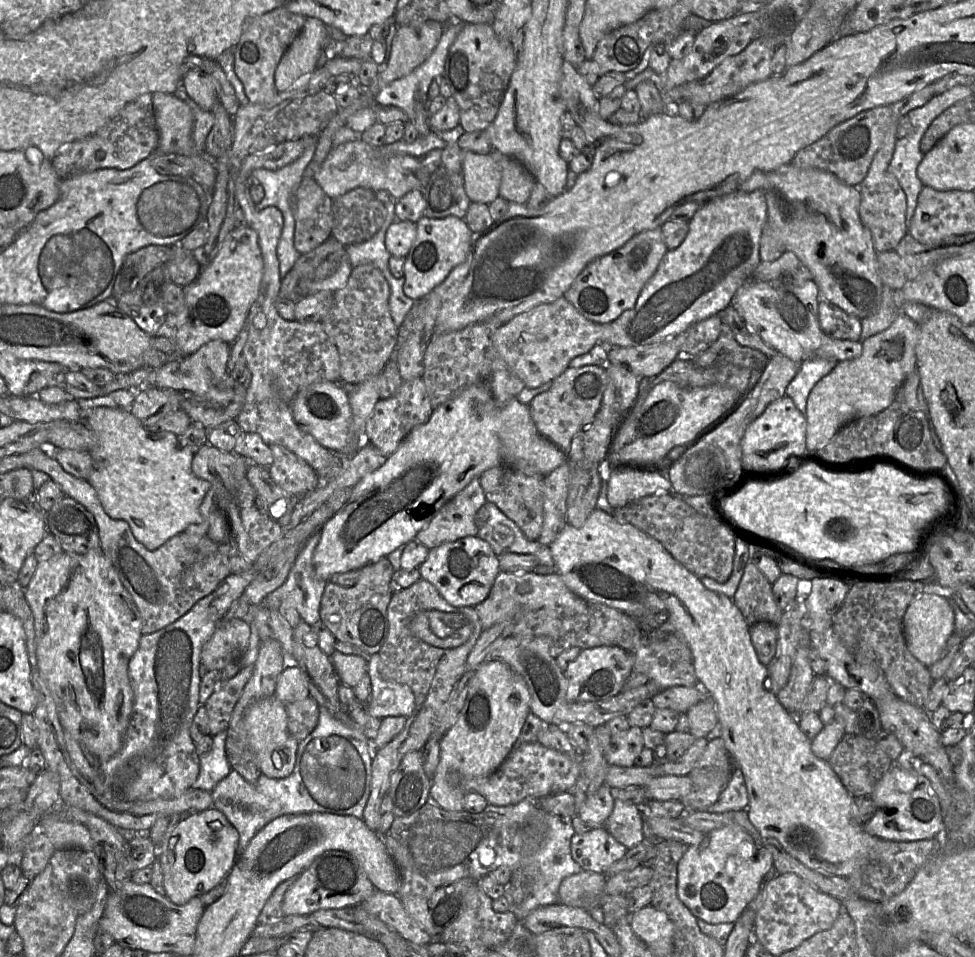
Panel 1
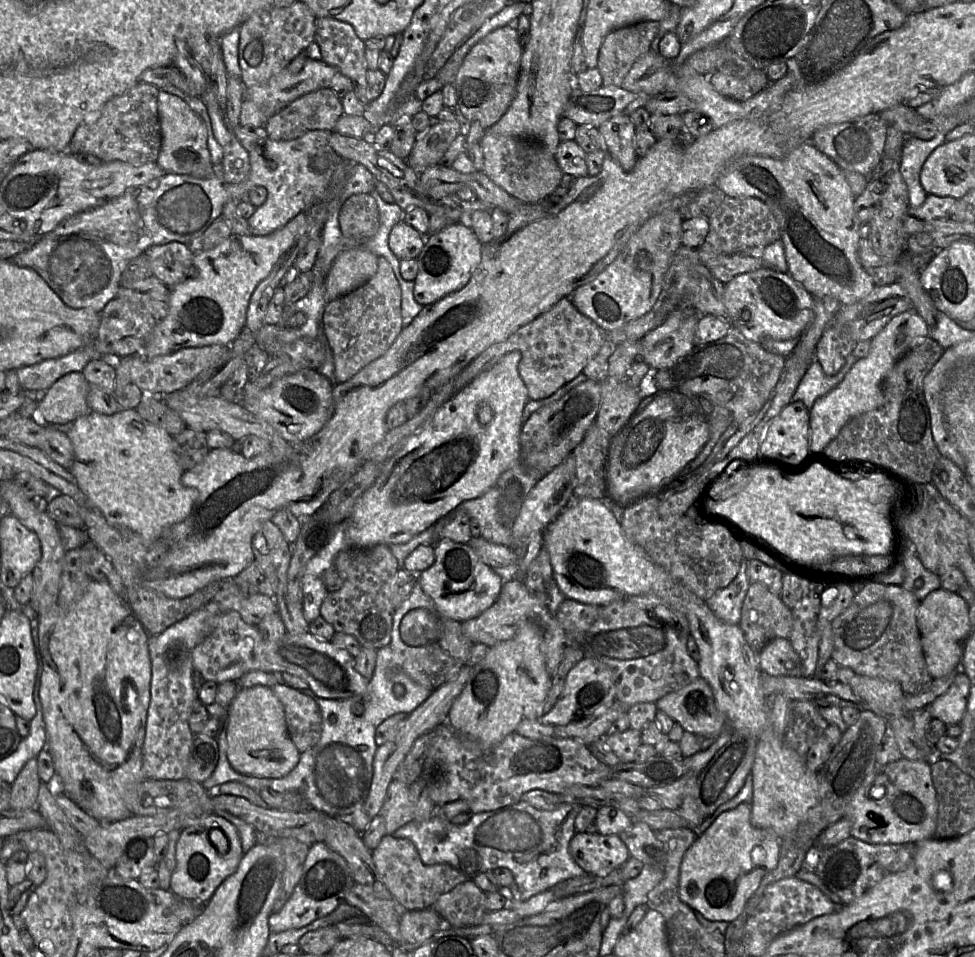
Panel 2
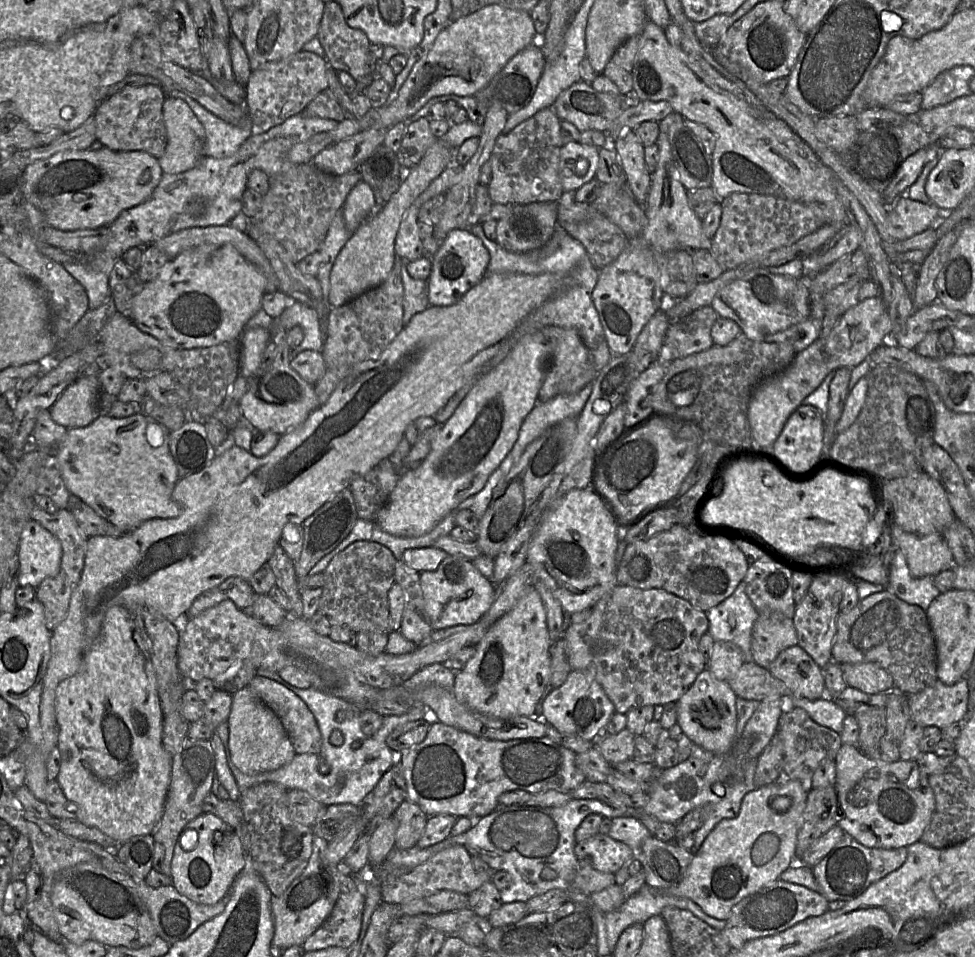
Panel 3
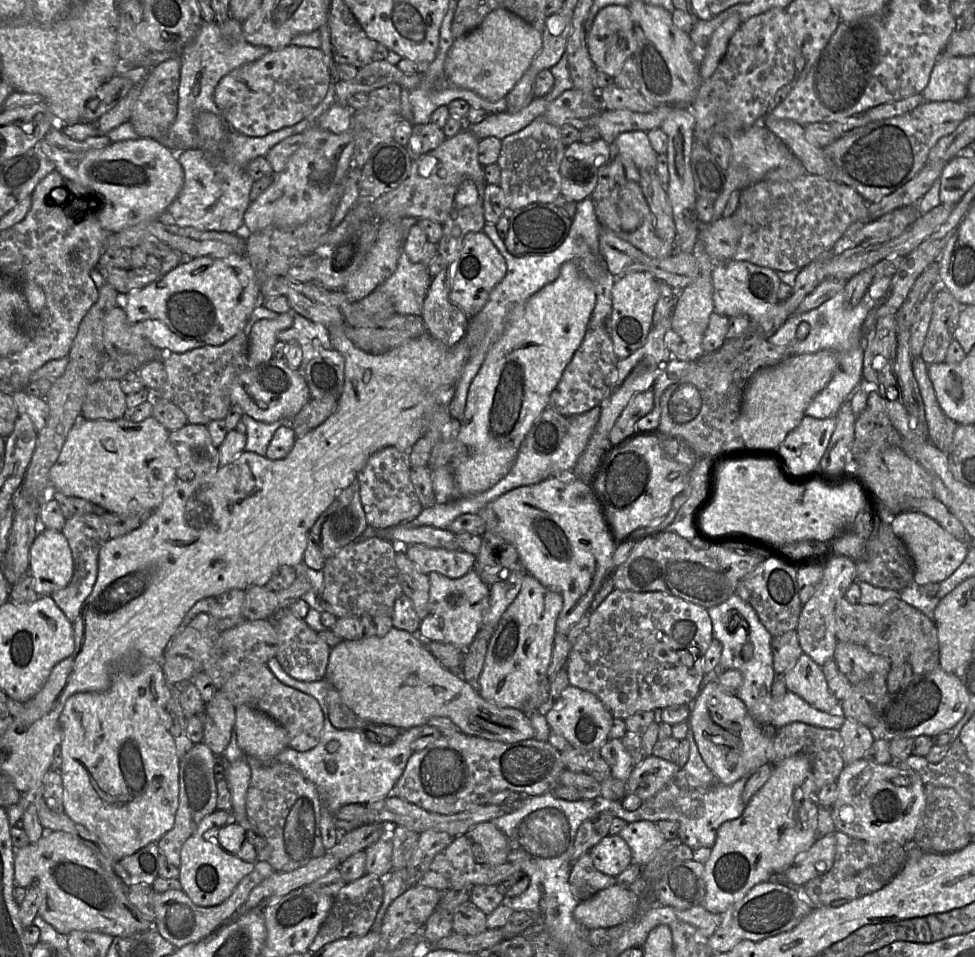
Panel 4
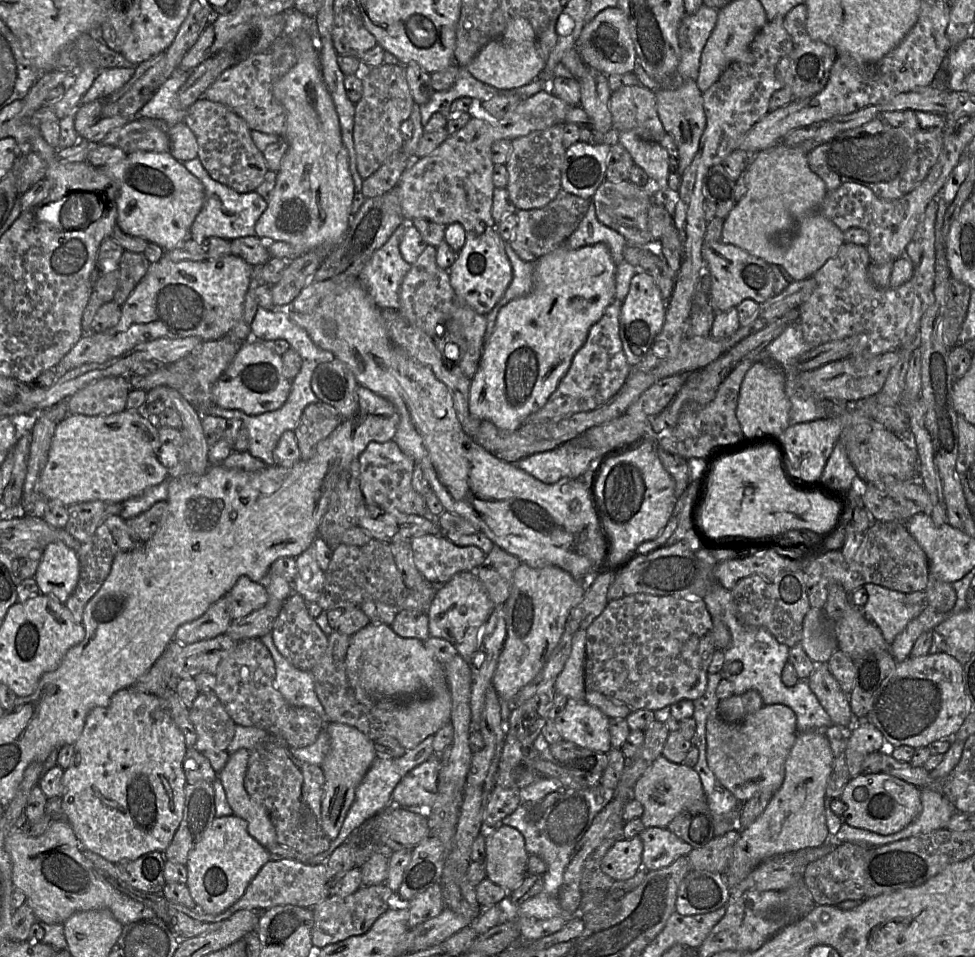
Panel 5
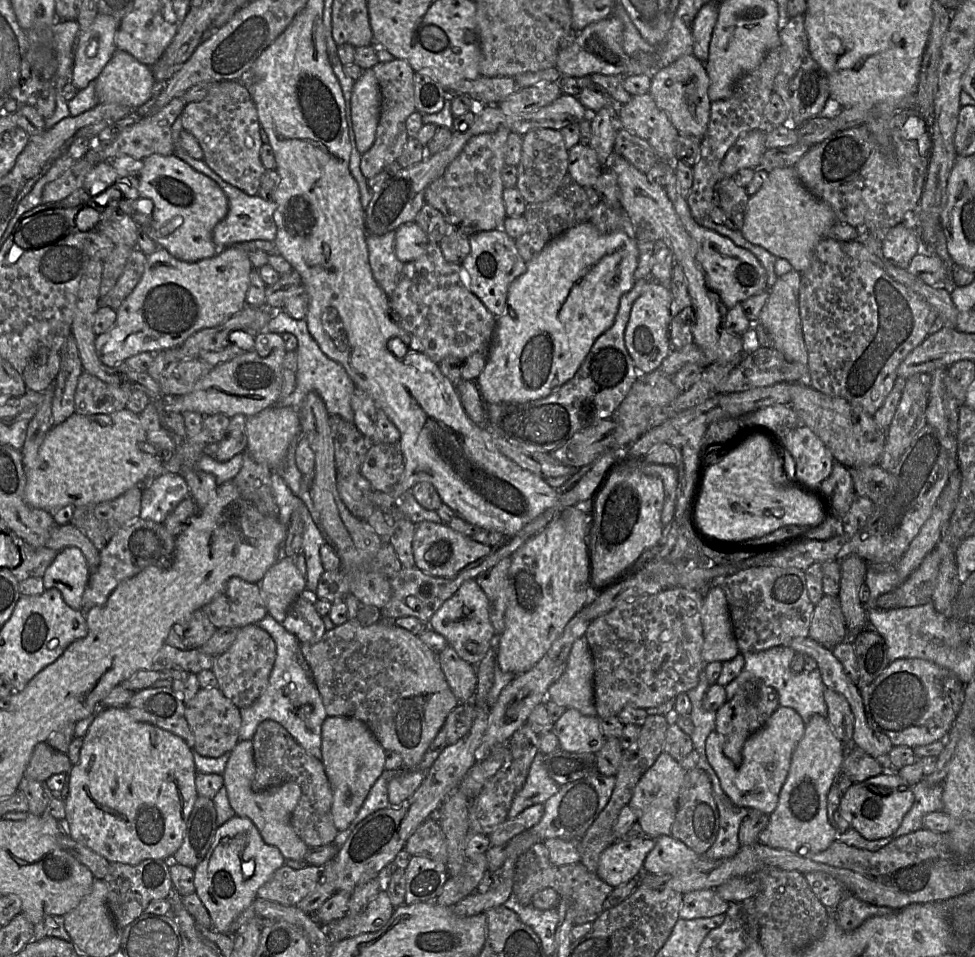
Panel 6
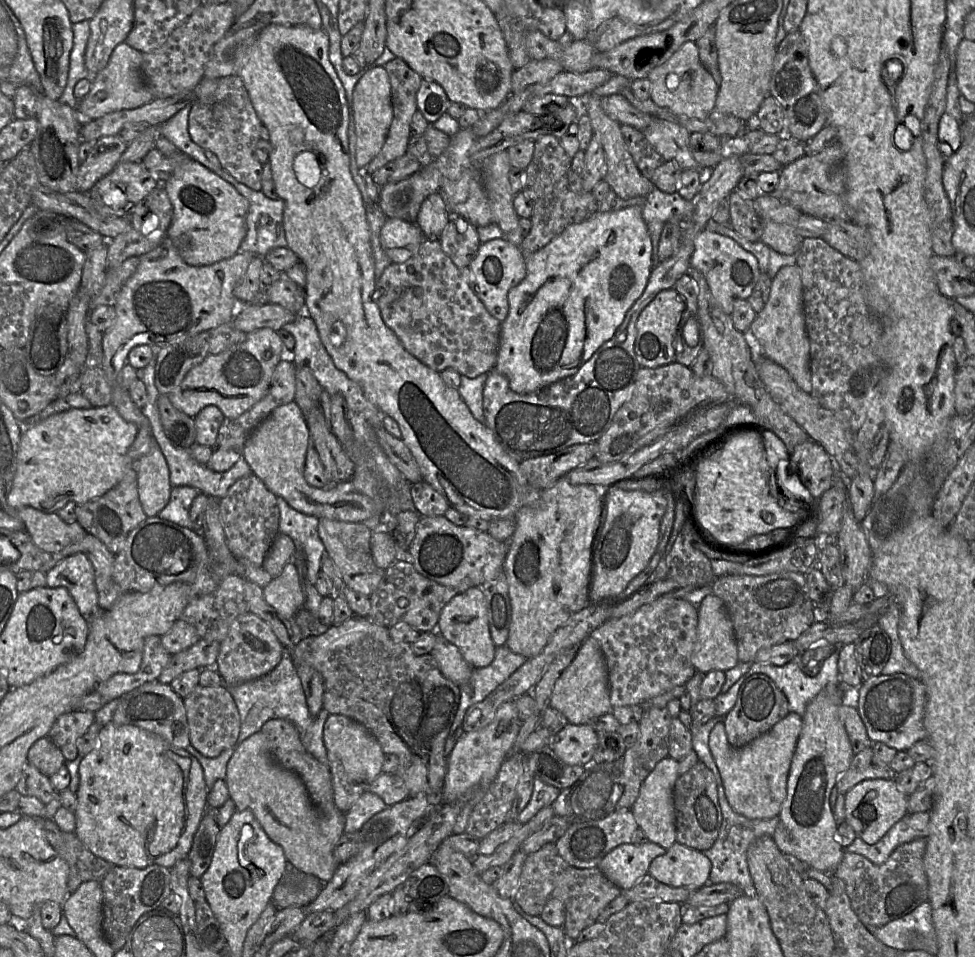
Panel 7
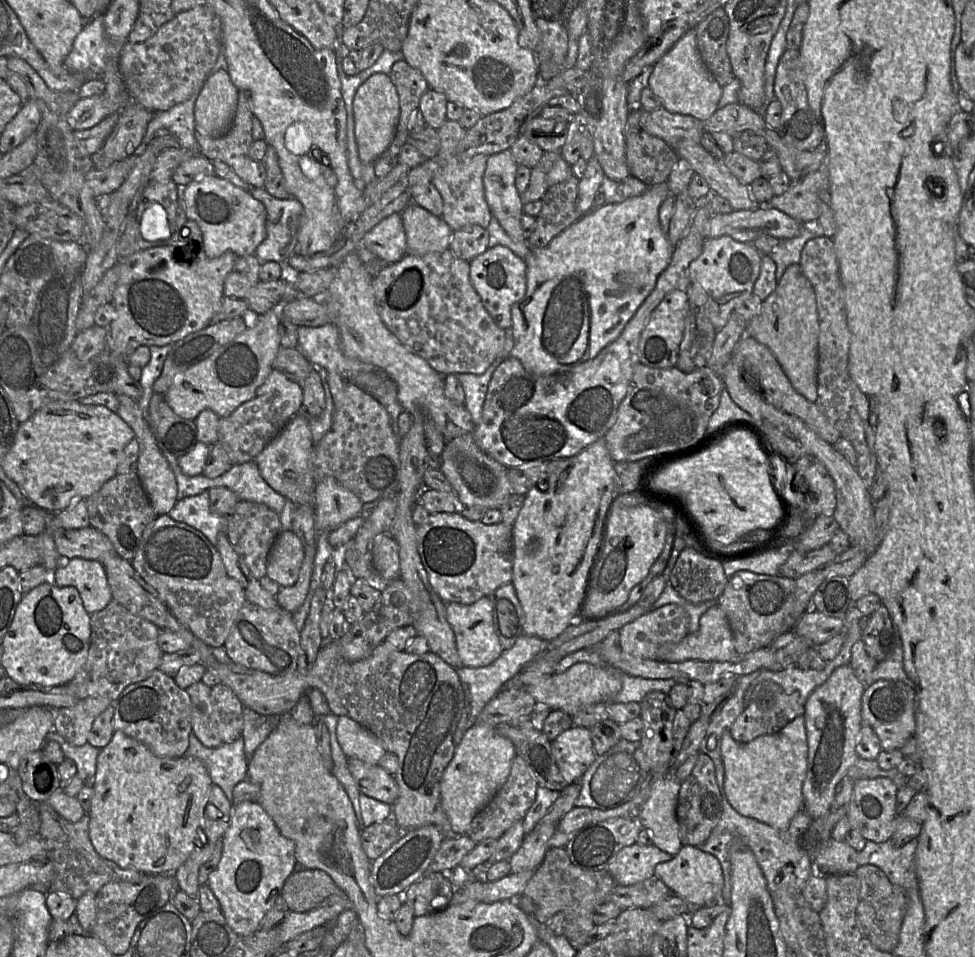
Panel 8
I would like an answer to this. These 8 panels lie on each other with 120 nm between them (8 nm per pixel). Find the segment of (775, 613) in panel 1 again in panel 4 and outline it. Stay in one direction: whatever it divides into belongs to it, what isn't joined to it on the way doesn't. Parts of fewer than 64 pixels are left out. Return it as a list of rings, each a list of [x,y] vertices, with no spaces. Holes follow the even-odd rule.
[[[796,630],[787,631],[781,635],[773,636],[773,667],[778,675],[783,675],[792,669],[799,657],[804,653]]]

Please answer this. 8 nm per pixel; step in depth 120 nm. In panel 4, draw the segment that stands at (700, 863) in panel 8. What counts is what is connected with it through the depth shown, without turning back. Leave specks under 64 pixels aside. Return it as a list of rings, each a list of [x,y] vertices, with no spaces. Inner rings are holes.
[[[651,821],[628,823],[620,831],[619,836],[629,845],[633,863],[641,867],[648,864],[654,858],[657,850],[667,841],[657,827],[657,823]]]

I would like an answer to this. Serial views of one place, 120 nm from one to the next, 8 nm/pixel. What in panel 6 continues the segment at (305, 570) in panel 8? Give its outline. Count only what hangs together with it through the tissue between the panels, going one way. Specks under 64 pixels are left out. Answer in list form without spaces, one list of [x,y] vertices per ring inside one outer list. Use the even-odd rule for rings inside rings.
[[[281,557],[267,570],[259,587],[268,614],[283,622],[293,602],[306,589],[306,581],[292,558]]]

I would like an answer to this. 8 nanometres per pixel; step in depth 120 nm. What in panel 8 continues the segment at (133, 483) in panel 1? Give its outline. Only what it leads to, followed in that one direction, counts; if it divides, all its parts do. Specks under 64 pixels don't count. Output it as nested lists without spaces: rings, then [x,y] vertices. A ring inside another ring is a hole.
[[[77,400],[57,401],[36,411],[27,421],[20,423],[14,442],[2,460],[2,467],[6,475],[18,486],[24,494],[28,504],[45,510],[51,514],[71,507],[74,502],[85,500],[95,494],[104,483],[116,476],[116,469],[120,463],[126,445],[135,437],[133,429],[116,413],[103,405],[84,405]]]

